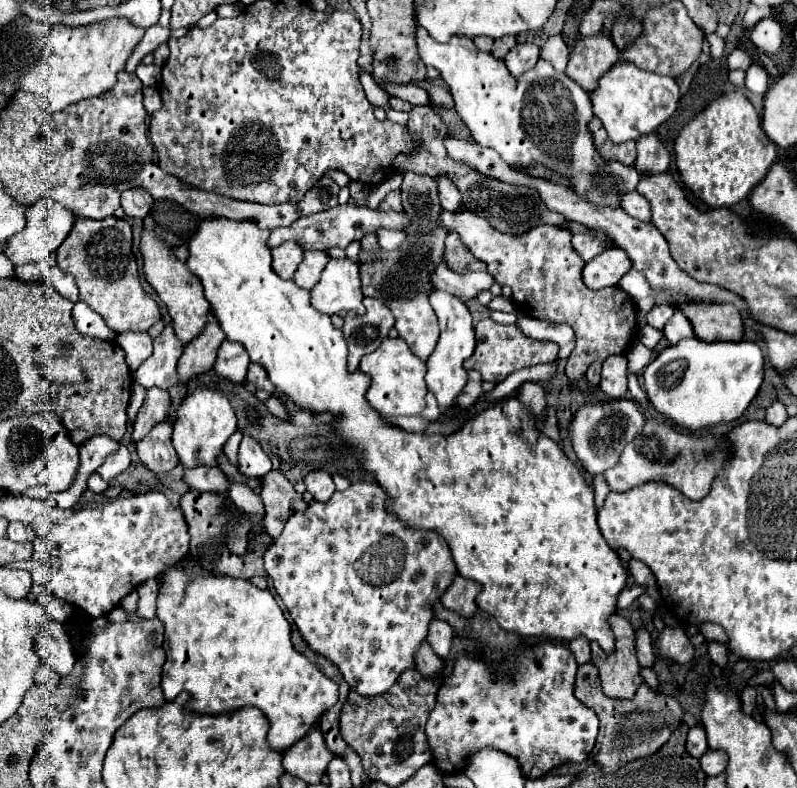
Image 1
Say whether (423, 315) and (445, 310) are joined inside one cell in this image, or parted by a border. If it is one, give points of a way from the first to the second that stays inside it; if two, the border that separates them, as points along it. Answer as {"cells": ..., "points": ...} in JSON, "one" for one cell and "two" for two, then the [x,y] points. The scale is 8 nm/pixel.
{"cells":"two","points":[[426,361],[435,350],[440,335],[438,319],[435,311],[433,311],[433,307],[429,303],[428,294]]}

